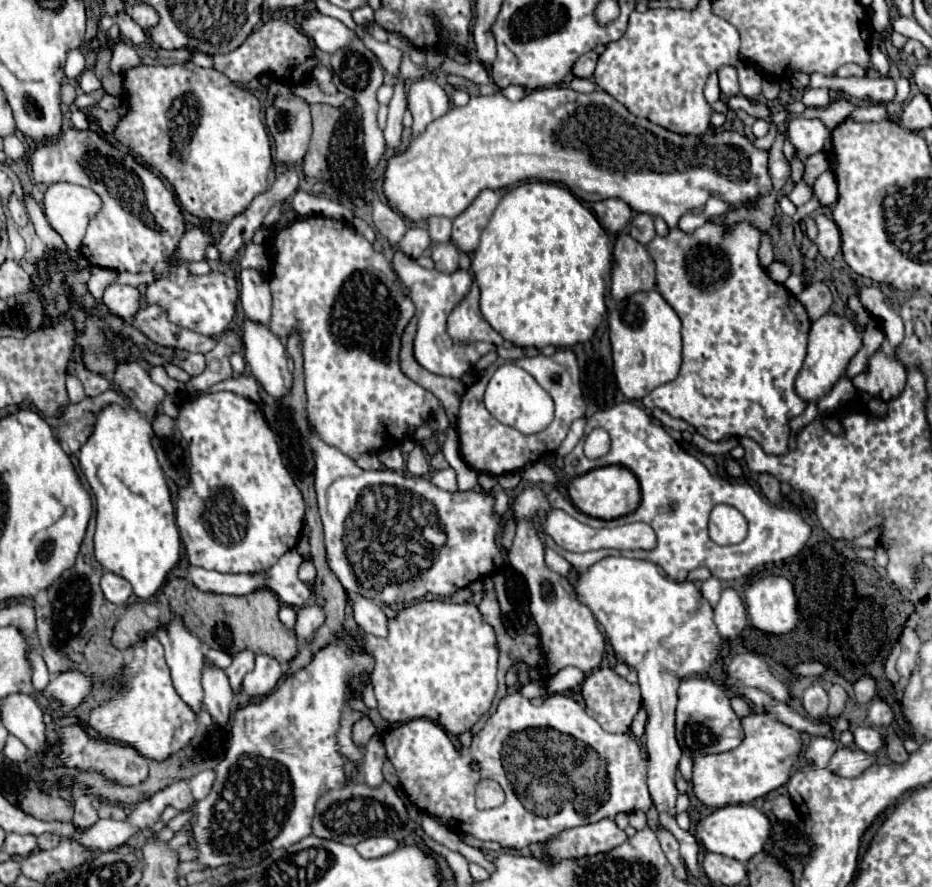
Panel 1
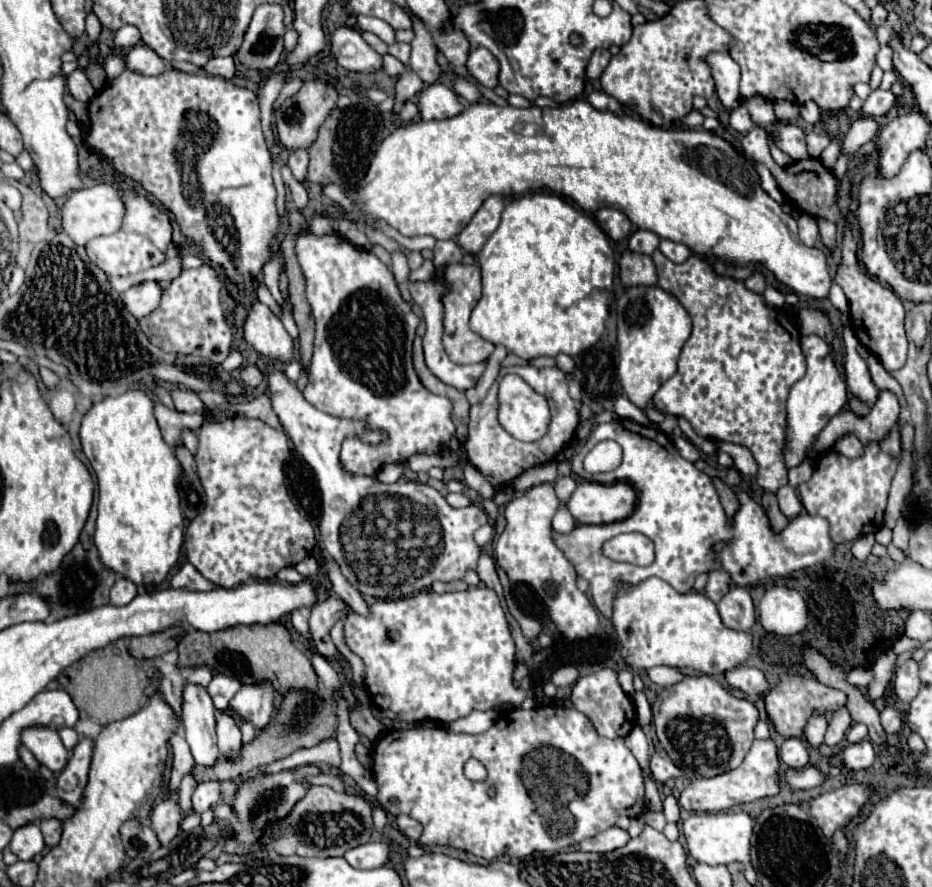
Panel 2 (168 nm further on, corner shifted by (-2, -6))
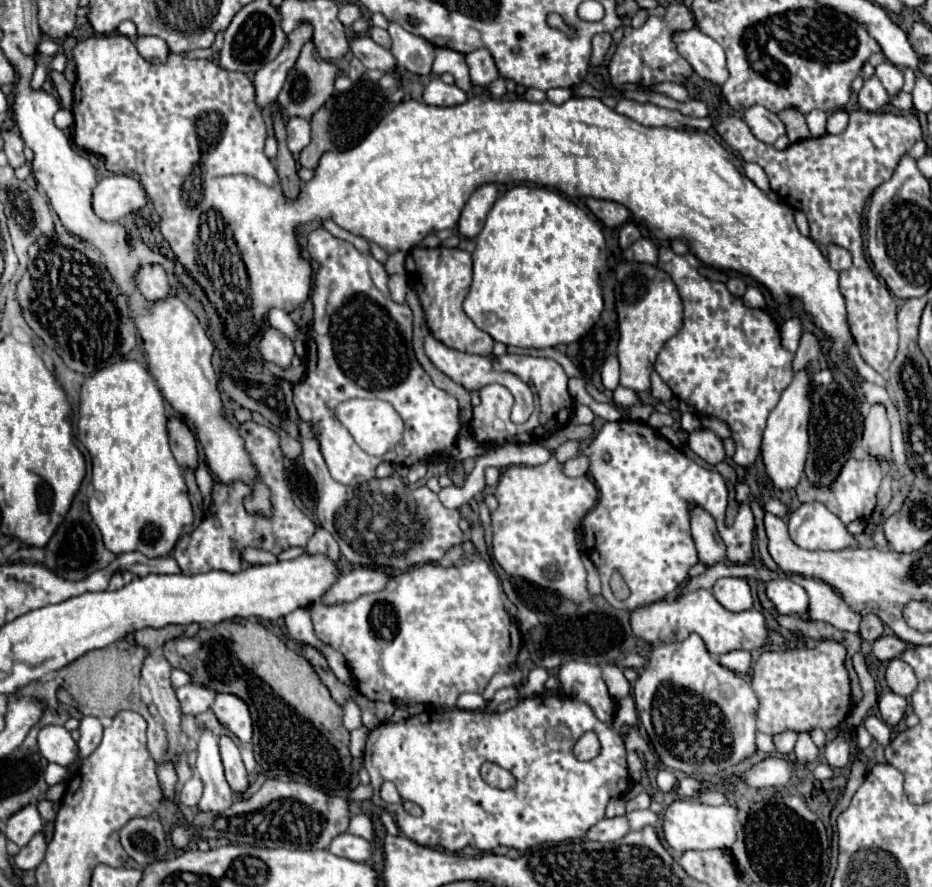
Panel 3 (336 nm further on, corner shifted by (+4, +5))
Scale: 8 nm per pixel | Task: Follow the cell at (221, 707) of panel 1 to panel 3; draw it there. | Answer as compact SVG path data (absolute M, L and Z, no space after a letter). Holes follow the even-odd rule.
M220 735L220 753L222 753L222 763L226 769L226 779L232 787L234 793L242 793L248 789L248 773L240 757L240 749L236 741L228 735Z

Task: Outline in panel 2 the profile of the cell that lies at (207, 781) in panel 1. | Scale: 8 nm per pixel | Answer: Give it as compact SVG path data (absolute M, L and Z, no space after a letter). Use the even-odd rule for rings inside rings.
M202 782L192 794L192 808L196 814L206 812L216 800L220 798L220 784L218 782Z

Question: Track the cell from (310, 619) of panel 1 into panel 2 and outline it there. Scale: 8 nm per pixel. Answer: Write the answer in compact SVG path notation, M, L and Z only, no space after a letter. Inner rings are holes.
M330 596L324 598L322 602L318 602L312 608L312 616L310 616L310 632L312 632L312 648L316 654L334 660L340 658L338 648L334 646L332 638L330 638L330 628L348 614L348 606L344 600Z

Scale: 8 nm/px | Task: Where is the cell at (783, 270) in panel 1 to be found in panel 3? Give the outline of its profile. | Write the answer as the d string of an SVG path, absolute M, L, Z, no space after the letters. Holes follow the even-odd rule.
M748 287L748 291L744 293L744 303L748 303L750 307L764 307L766 305L766 301L764 301L764 295L762 295L762 291L758 289L758 287Z

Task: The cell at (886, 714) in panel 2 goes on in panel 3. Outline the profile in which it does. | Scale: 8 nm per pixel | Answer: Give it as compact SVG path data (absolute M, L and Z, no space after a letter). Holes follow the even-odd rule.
M888 691L888 693L882 693L878 697L878 709L880 709L880 715L882 719L888 723L888 725L896 725L902 717L904 717L904 711L906 711L906 699Z

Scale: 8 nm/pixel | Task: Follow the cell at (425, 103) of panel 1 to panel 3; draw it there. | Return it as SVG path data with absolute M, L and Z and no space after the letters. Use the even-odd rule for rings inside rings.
M432 77L424 87L424 103L428 105L460 105L466 99L468 95L460 87L446 85L440 77Z

